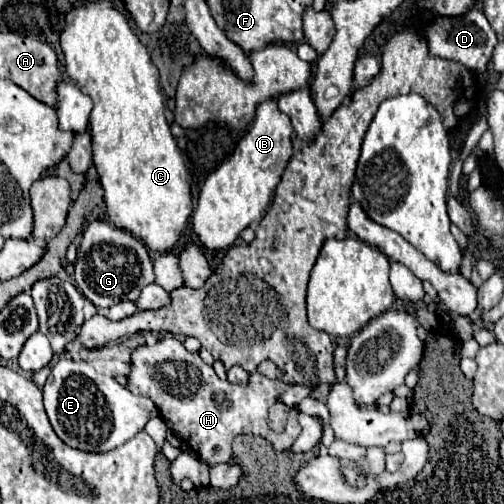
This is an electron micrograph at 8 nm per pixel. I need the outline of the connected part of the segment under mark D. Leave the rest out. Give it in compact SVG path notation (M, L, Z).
M471 8L467 14L463 14L459 18L435 18L431 24L427 24L423 28L423 34L425 34L427 42L429 42L429 54L431 56L461 62L467 68L477 70L477 72L487 70L487 66L491 62L493 48L497 44L497 34L489 26L485 14L479 8Z

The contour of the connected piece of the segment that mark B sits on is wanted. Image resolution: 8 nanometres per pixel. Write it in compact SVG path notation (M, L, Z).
M265 100L263 104L259 104L253 124L239 140L231 158L207 176L199 192L199 204L192 213L191 226L205 248L229 248L243 228L265 216L269 198L275 192L281 174L293 154L291 138L291 120L287 118L287 114L279 112L275 100Z

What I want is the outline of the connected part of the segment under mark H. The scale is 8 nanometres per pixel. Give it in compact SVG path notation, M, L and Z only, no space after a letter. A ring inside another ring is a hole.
M163 338L153 346L139 346L133 352L131 362L133 368L127 388L133 394L149 396L161 408L163 418L169 418L175 424L175 430L181 434L183 442L203 460L207 460L209 466L231 460L231 444L237 434L263 436L275 450L285 450L301 432L297 406L289 408L289 420L283 432L277 434L267 424L267 410L279 402L279 396L287 390L285 382L269 380L259 372L253 372L245 386L221 380L213 366L205 364L197 352L185 350L177 338ZM215 448L219 448L219 452L215 452Z

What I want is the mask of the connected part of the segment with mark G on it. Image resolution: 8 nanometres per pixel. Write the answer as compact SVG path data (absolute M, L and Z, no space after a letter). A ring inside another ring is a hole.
M95 220L85 228L77 250L75 282L95 306L111 308L121 300L137 300L141 290L153 280L153 264L141 240L101 220Z

